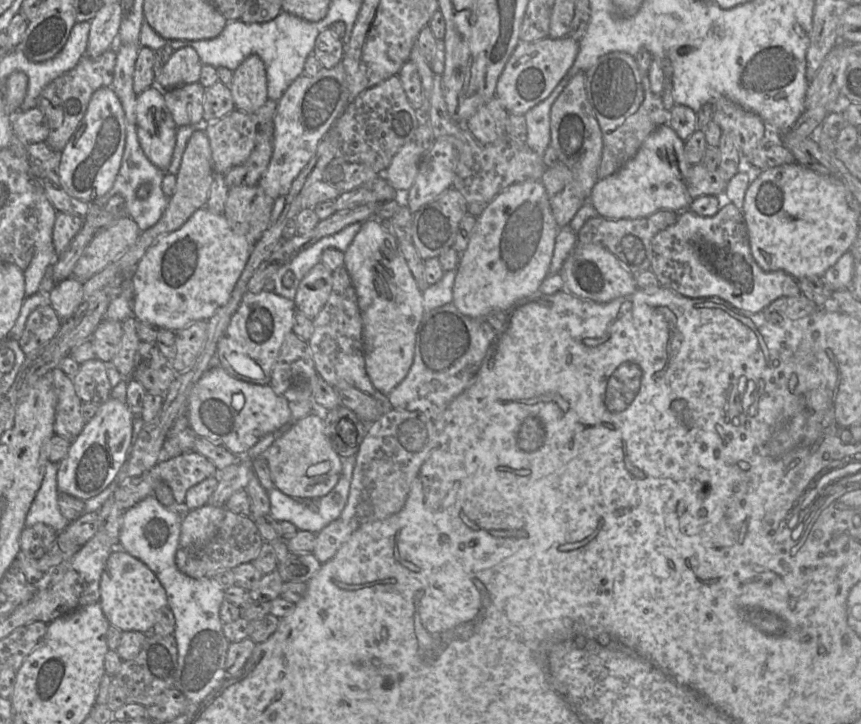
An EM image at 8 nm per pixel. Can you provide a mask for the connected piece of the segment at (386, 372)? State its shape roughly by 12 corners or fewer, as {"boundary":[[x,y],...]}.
{"boundary":[[362,223],[344,252],[366,372],[387,397],[413,363],[422,292],[395,236]]}

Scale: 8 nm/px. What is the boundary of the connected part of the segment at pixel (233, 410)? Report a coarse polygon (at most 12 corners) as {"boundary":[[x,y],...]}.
{"boundary":[[209,368],[192,430],[235,456],[291,421],[288,401]]}

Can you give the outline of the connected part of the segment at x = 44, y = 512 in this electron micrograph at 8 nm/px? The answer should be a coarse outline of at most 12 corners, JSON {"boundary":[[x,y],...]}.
{"boundary":[[48,462],[25,528],[59,533],[70,523],[58,507],[58,464]]}

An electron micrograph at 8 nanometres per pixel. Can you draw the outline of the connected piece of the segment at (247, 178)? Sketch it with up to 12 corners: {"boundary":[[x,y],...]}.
{"boundary":[[274,121],[257,134],[249,158],[225,175],[225,183],[254,186],[273,153]]}

